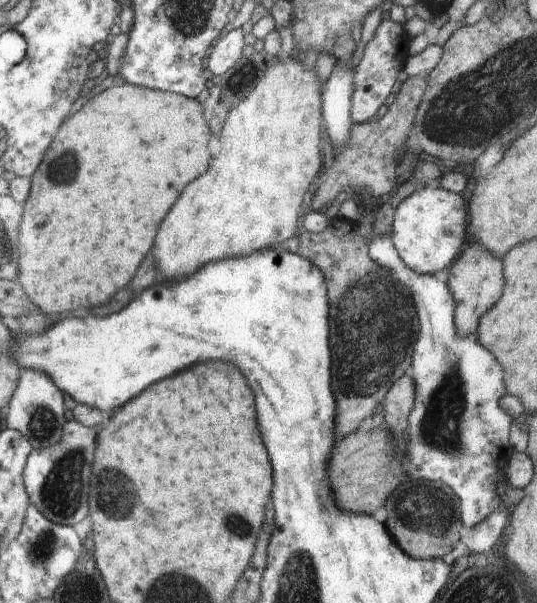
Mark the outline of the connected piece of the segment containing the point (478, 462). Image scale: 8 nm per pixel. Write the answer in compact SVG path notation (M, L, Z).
M374 234L369 241L369 256L370 262L388 268L388 271L411 291L419 319L419 338L415 343L409 370L414 380L415 400L408 416L403 471L416 480L441 481L448 485L460 500L461 525L473 528L503 503L502 495L508 486L505 471L515 452L514 446L508 440L514 419L499 405L501 397L506 393L502 381L502 367L478 343L477 334L467 338L457 335L454 325L455 305L447 284L440 282L433 275L417 274L408 269L402 263L391 236Z

